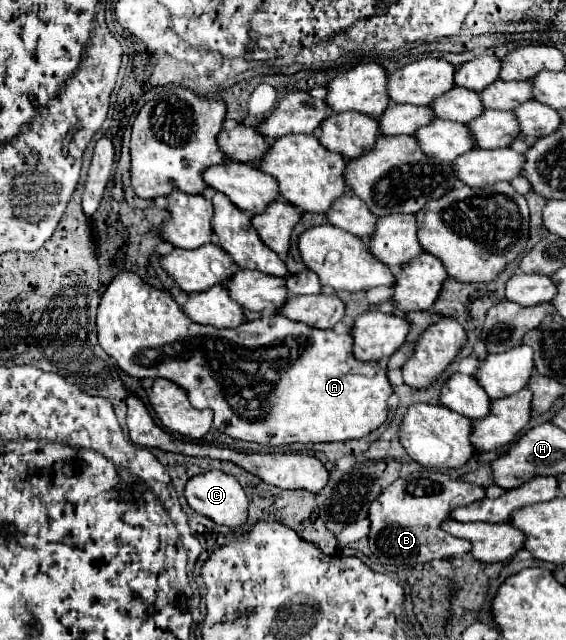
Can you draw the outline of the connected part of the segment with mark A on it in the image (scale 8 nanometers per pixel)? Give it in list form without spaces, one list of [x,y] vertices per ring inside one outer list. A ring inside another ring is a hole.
[[[121,270],[115,274],[101,296],[97,308],[97,340],[129,376],[157,378],[149,394],[149,402],[165,428],[187,438],[203,438],[211,424],[215,424],[217,430],[233,438],[271,446],[293,442],[337,442],[371,434],[385,424],[389,414],[387,400],[393,394],[393,388],[387,370],[381,368],[379,362],[357,360],[353,356],[351,334],[311,328],[281,314],[261,316],[259,320],[241,324],[233,330],[201,326],[185,316],[183,308],[167,290],[147,284],[131,270]]]

